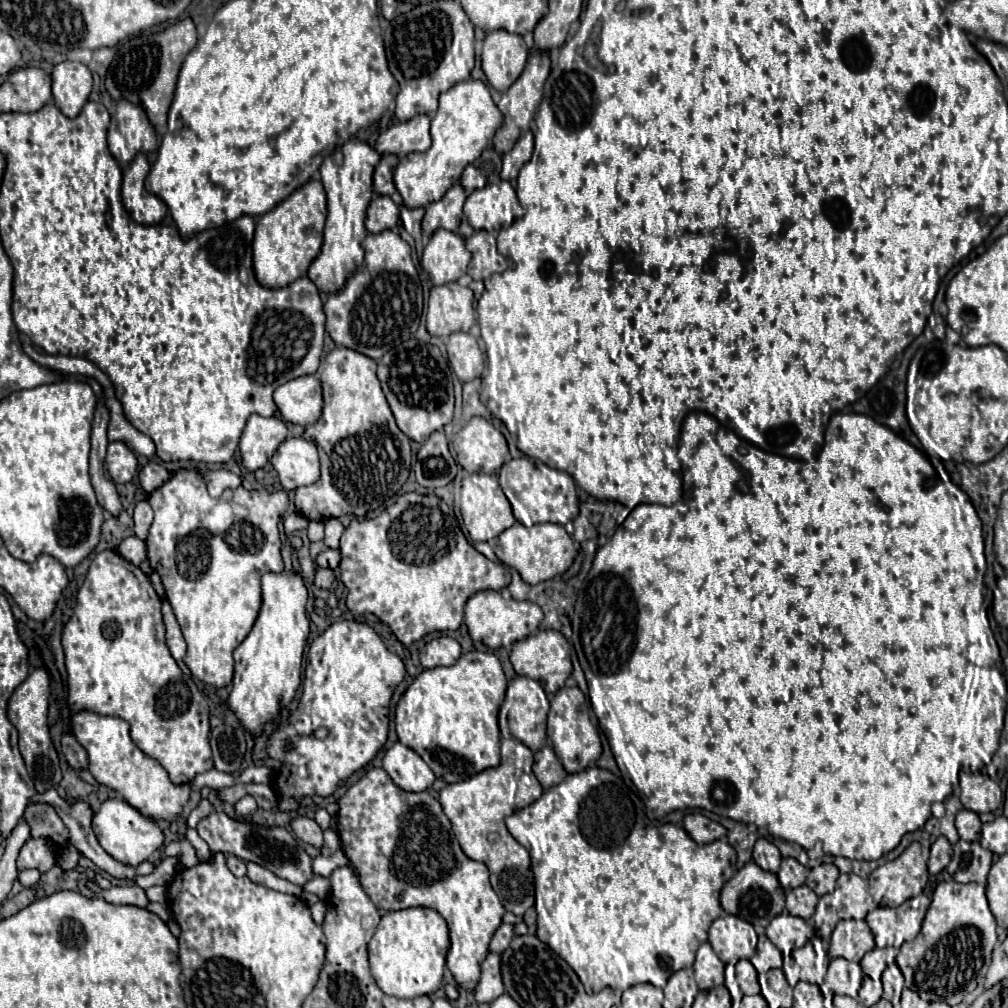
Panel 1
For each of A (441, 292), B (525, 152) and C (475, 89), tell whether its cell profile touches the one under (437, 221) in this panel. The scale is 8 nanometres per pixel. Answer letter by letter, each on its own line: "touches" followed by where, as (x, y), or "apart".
A: apart
B: apart
C: touches (442, 195)

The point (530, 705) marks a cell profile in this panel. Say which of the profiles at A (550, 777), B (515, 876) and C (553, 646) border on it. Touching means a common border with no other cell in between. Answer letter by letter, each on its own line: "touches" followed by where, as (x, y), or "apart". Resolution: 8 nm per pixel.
A: touches (540, 749)
B: touches (522, 743)
C: touches (539, 684)

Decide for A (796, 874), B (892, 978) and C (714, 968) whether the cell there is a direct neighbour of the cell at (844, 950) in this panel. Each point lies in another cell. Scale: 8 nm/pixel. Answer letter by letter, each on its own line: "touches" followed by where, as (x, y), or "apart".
A: apart
B: apart
C: apart

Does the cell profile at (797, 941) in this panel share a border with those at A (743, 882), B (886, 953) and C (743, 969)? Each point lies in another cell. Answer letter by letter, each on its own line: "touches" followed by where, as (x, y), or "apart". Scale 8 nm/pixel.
A: touches (772, 919)
B: apart
C: apart

